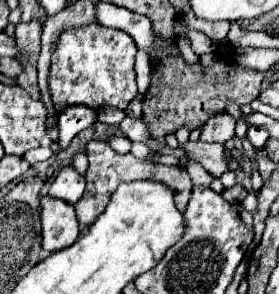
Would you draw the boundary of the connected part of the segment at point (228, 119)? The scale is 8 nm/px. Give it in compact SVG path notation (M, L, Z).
M216 112L204 124L200 140L202 142L220 142L220 144L224 144L234 136L234 124L236 124L236 120L228 112Z

